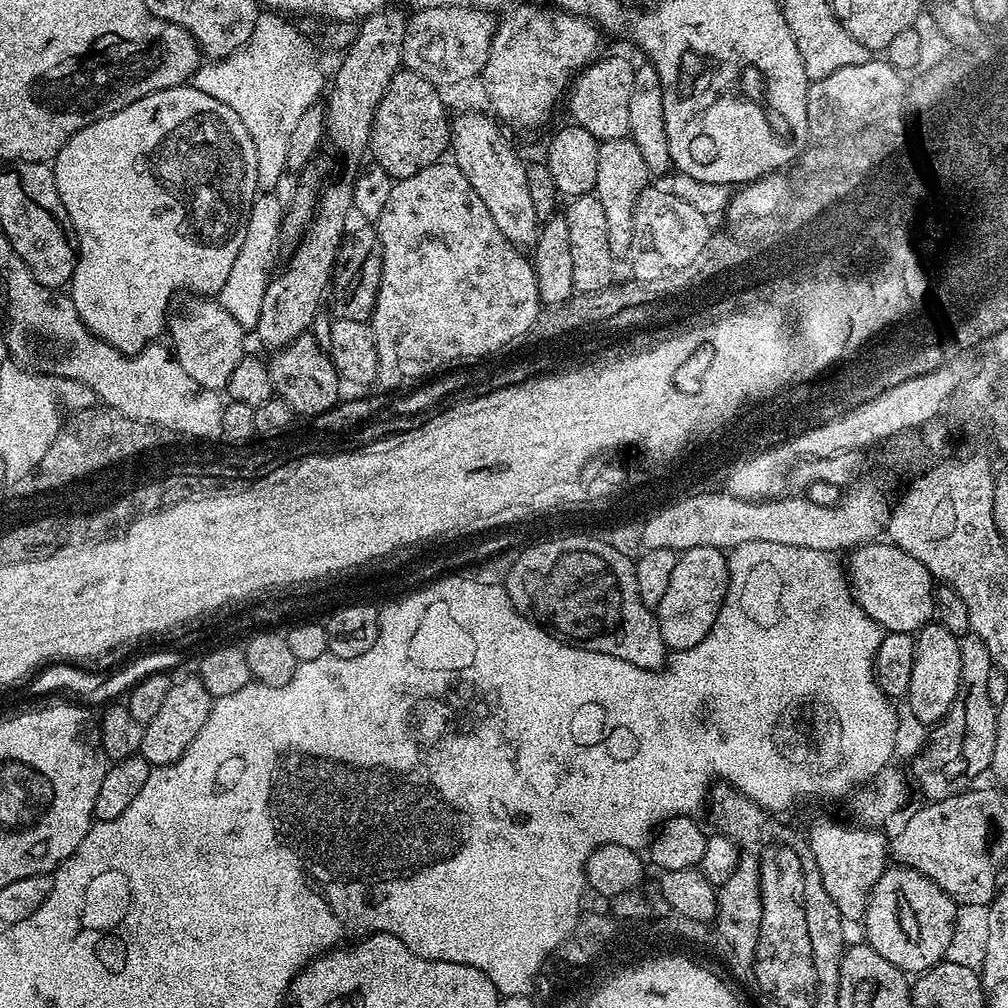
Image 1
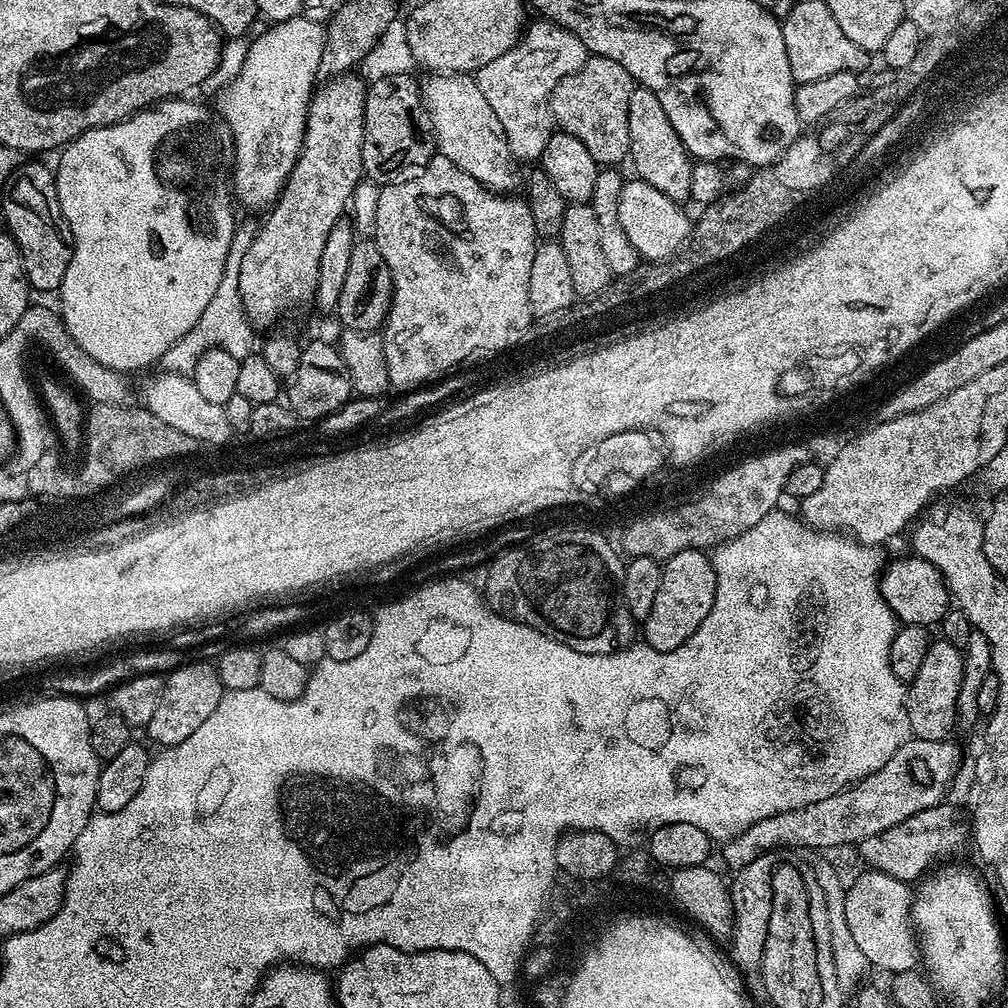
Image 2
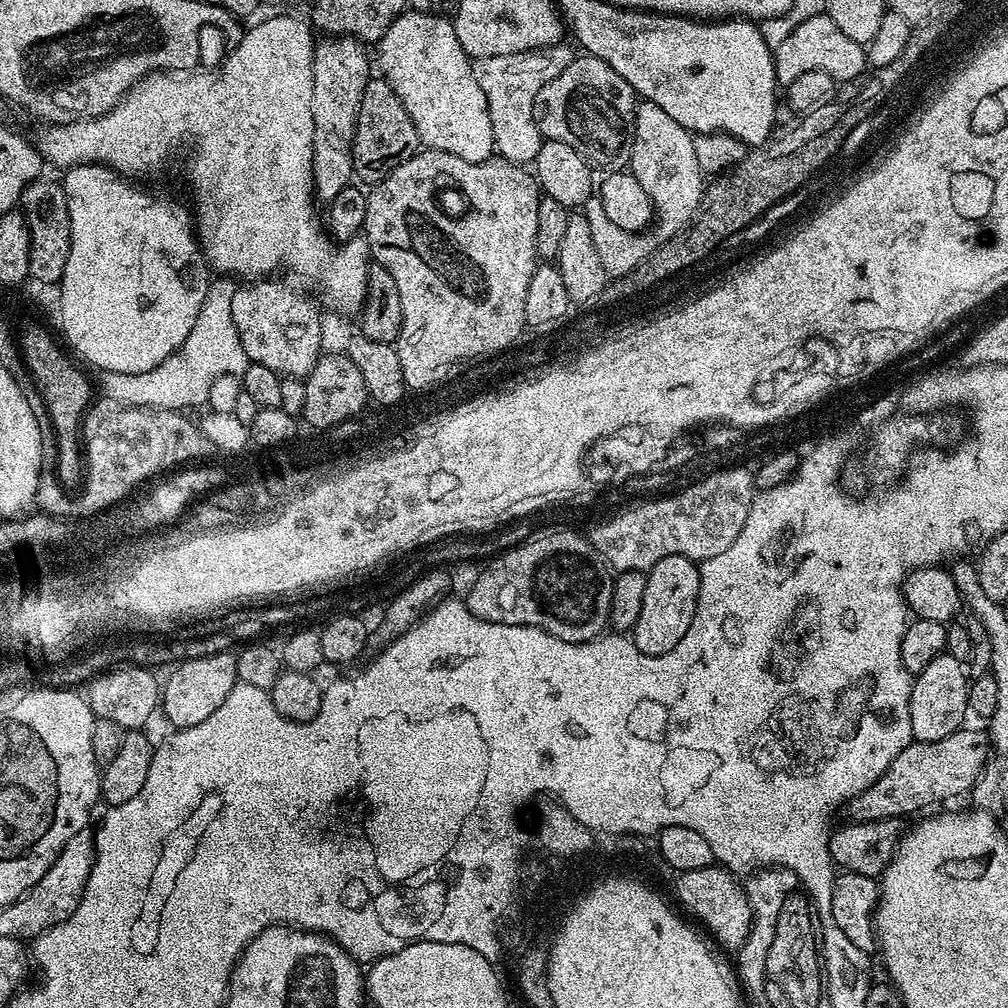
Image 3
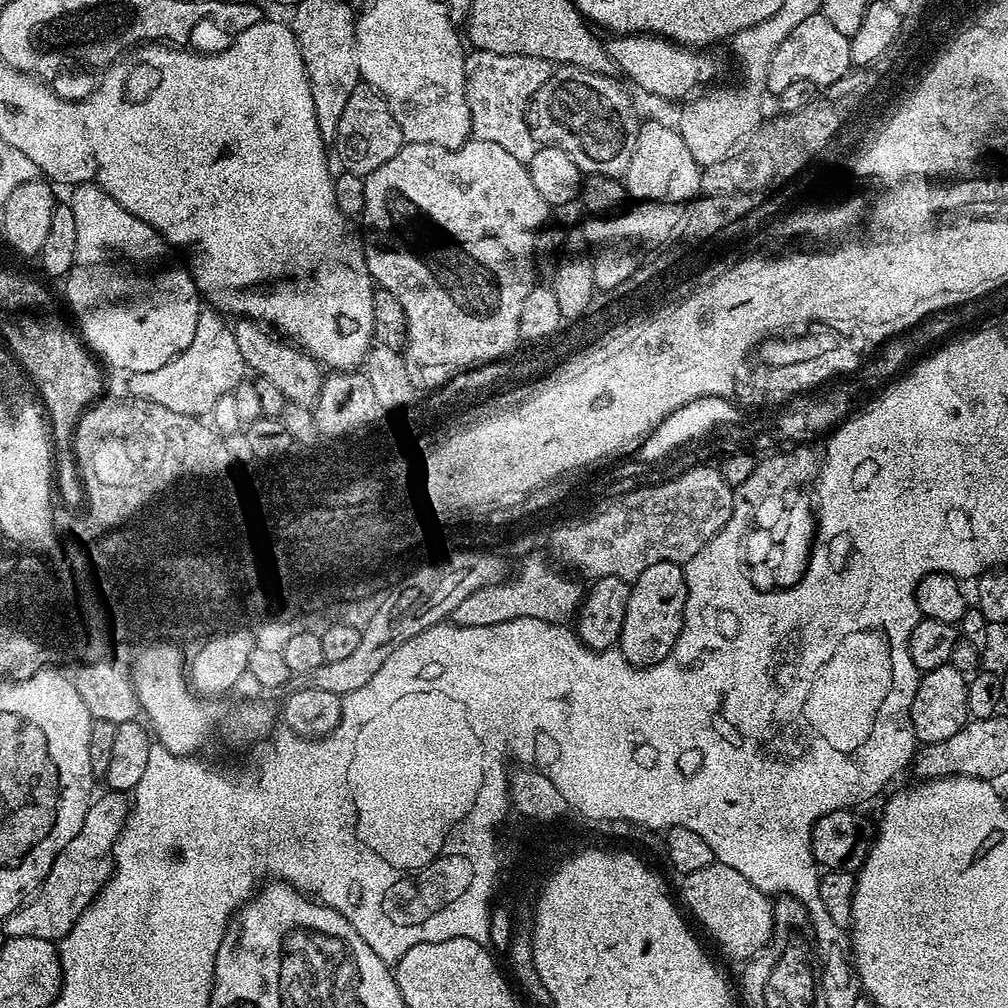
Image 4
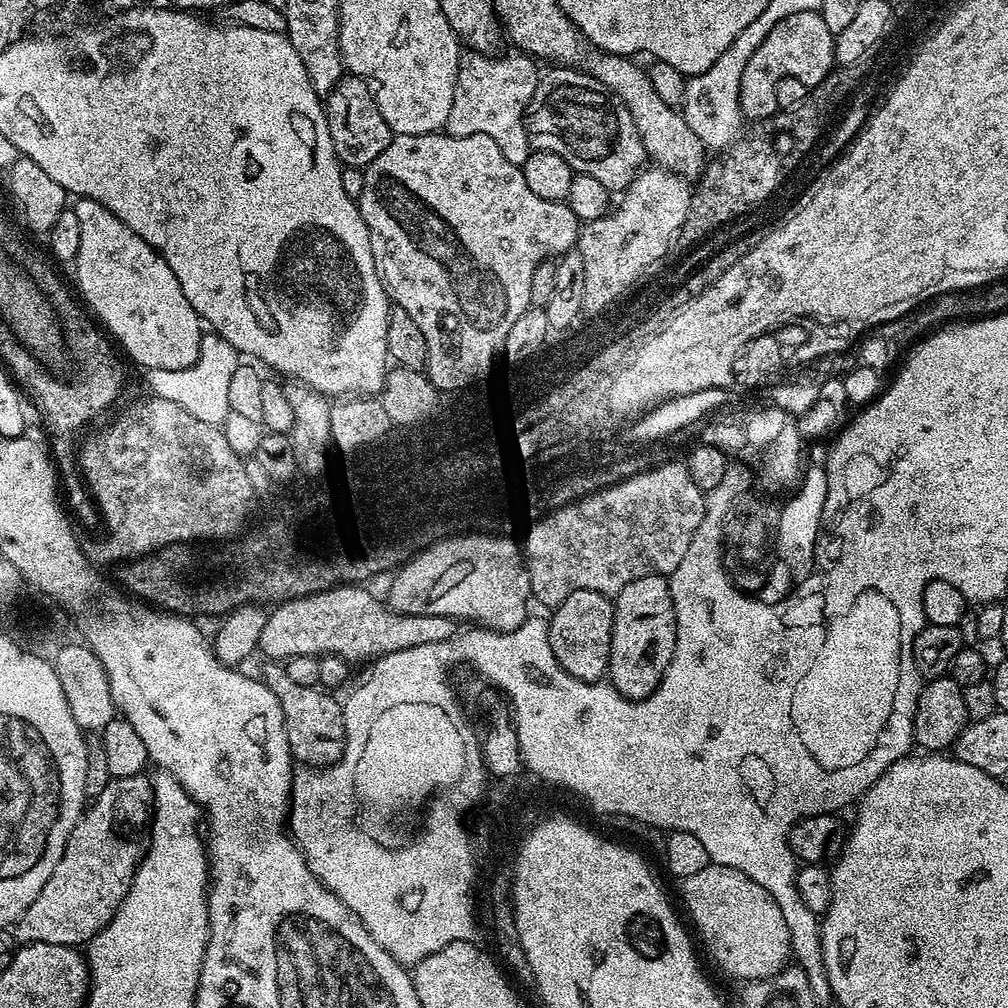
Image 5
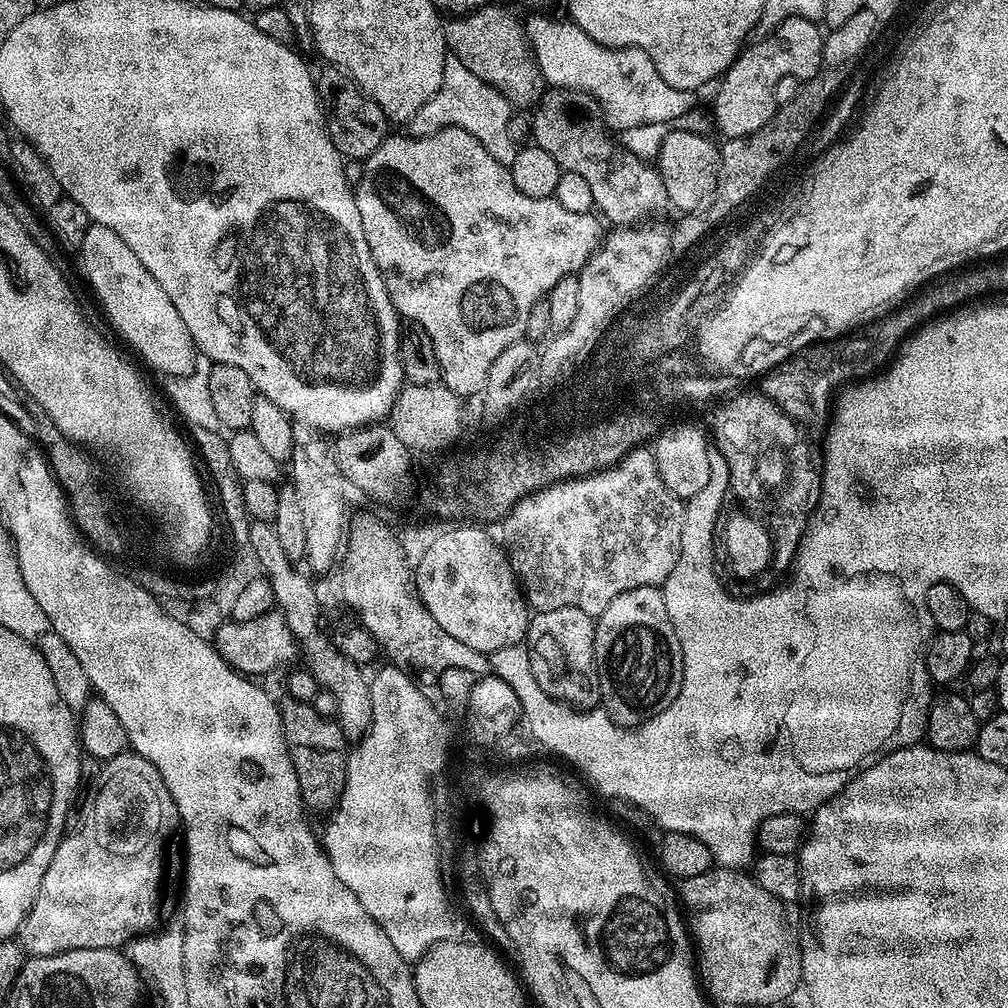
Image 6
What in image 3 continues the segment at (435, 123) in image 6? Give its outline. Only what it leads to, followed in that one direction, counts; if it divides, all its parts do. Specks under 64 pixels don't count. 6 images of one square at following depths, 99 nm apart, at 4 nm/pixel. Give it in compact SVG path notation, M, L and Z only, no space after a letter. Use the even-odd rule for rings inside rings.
M561 42L551 44L549 48L531 48L528 52L482 58L473 63L474 78L478 78L478 86L482 86L482 94L486 94L486 106L490 110L490 126L494 130L495 151L503 159L509 160L511 164L528 166L535 161L542 137L534 118L534 98L538 94L538 90L542 90L542 86L546 86L546 82L558 78L558 74L562 74L562 70L566 70L566 66L570 66L570 62L574 59L574 52L571 52L566 45L567 43Z

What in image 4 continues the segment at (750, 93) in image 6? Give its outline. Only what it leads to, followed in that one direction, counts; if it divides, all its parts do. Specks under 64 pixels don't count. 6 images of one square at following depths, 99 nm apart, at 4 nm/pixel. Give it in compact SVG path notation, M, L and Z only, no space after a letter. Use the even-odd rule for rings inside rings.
M817 14L790 27L784 41L774 50L768 68L767 91L772 94L778 94L782 90L786 90L786 86L790 86L790 82L795 80L809 80L814 85L827 86L842 79L852 67L849 37L843 36L825 16Z

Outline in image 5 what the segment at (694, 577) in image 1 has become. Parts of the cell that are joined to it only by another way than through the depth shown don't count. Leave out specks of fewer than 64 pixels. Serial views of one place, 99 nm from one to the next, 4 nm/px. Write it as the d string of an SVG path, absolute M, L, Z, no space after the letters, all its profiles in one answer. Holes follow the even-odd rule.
M647 576L630 582L614 597L607 679L630 700L645 700L660 684L676 645L676 615L668 577Z

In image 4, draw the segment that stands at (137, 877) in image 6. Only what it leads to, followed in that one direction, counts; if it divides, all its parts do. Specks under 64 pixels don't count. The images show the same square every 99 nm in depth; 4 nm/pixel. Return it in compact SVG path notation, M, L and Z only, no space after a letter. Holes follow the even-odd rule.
M108 790L105 793L105 796L97 795L93 799L92 805L86 810L82 830L78 830L78 834L74 834L74 838L70 838L70 842L66 842L66 846L58 854L58 858L54 858L54 866L50 866L46 878L41 882L31 899L21 904L18 911L12 912L2 922L5 937L42 938L59 942L78 922L78 918L92 904L92 901L96 899L100 889L107 884L109 876L114 871L112 851L116 845L118 834L128 820L130 800L123 792Z

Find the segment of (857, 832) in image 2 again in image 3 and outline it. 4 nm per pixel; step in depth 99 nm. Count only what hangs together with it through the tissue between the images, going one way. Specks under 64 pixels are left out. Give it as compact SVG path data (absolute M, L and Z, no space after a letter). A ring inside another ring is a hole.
M961 726L957 732L950 734L946 738L938 738L938 742L922 742L921 740L910 743L906 746L906 750L902 750L902 754L898 754L898 758L894 758L894 762L890 762L890 766L882 774L882 778L878 778L874 782L874 786L870 786L862 794L858 794L852 800L849 800L846 805L846 812L849 812L851 819L853 821L859 822L862 820L887 820L889 818L905 818L911 812L923 813L925 810L923 808L928 808L931 804L940 804L943 800L948 800L951 796L960 796L963 794L971 793L972 787L975 786L976 781L979 780L981 774L984 772L984 764L987 762L990 755L990 741L988 739L987 731L981 730L980 732L976 728L968 728L969 726Z

